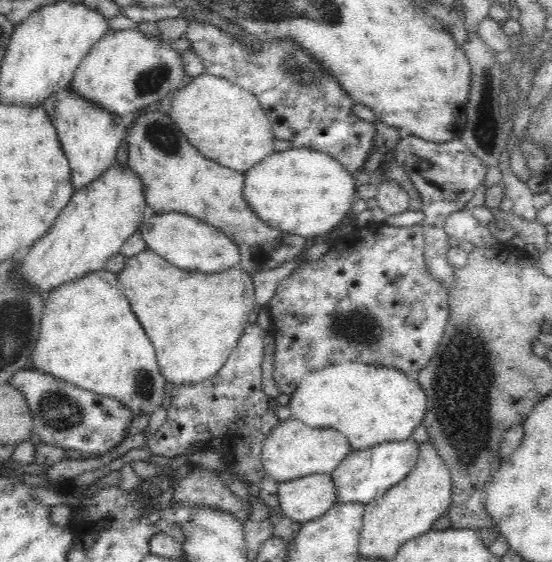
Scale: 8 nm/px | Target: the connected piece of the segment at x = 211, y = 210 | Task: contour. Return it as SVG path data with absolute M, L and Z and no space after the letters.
M155 105L147 106L145 111L133 113L125 118L125 137L127 142L128 160L125 166L131 168L131 172L141 181L145 203L155 214L177 212L195 217L216 227L219 231L227 234L240 249L240 267L246 272L257 273L257 271L279 267L281 263L293 259L295 255L303 252L305 238L297 235L287 235L273 226L268 226L259 220L257 214L243 201L241 189L245 175L235 169L221 166L209 158L205 158L193 147L189 140L181 133L179 126L173 119L161 113Z

